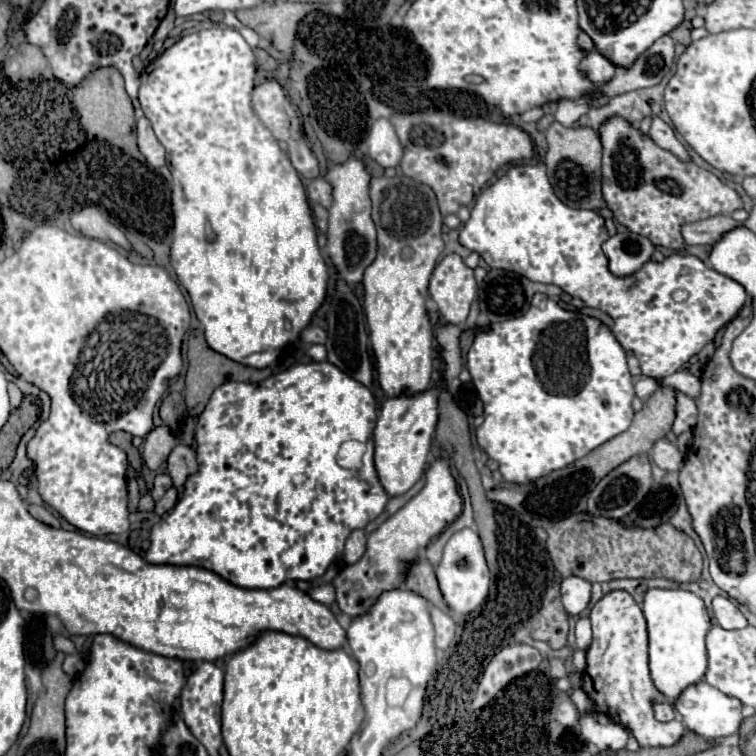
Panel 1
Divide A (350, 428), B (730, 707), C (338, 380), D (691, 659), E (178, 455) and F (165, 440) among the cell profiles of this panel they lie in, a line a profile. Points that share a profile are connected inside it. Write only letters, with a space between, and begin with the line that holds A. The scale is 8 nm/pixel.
A C
B
D
E
F

